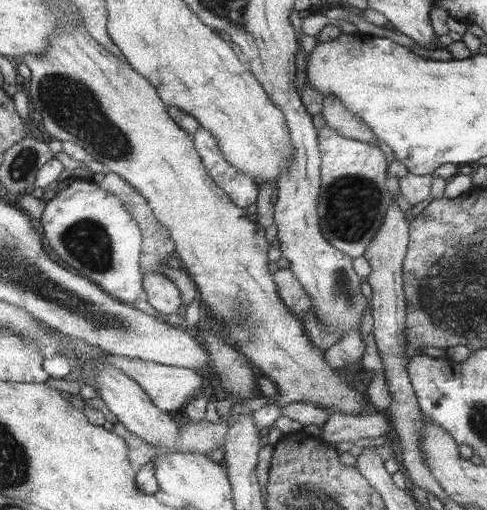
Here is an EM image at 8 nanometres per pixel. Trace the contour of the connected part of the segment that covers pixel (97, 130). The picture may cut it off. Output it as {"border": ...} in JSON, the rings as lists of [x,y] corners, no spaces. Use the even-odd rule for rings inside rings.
{"border":[[[70,17],[67,21],[64,21],[61,25],[57,26],[57,29],[49,36],[48,46],[45,48],[44,56],[34,56],[34,54],[27,54],[24,57],[24,62],[27,66],[32,68],[32,86],[28,97],[31,99],[32,107],[38,111],[42,118],[43,128],[54,139],[59,141],[69,140],[75,142],[84,150],[88,152],[90,158],[94,158],[100,161],[107,169],[107,172],[112,172],[121,175],[125,178],[134,188],[141,191],[141,194],[149,202],[149,206],[153,209],[158,220],[170,231],[171,237],[177,244],[177,254],[186,268],[186,272],[193,279],[196,285],[196,291],[198,292],[199,300],[202,300],[215,315],[217,320],[222,321],[227,326],[227,330],[231,334],[234,340],[234,344],[237,342],[237,349],[248,358],[254,367],[257,367],[270,378],[272,382],[278,387],[277,398],[282,405],[289,403],[308,403],[316,405],[324,410],[328,410],[331,413],[346,413],[349,415],[360,415],[362,408],[364,408],[364,400],[360,397],[360,391],[352,389],[352,386],[348,383],[348,380],[344,377],[345,368],[331,368],[330,364],[324,360],[324,354],[326,351],[322,349],[316,349],[313,346],[306,333],[306,327],[302,320],[296,318],[296,316],[290,313],[284,301],[280,295],[278,295],[277,285],[275,283],[275,275],[270,274],[270,260],[268,259],[268,252],[270,252],[270,246],[268,240],[266,240],[266,229],[259,226],[258,221],[250,220],[250,213],[252,209],[244,209],[232,202],[232,198],[229,194],[226,194],[225,190],[222,190],[217,182],[213,179],[213,175],[209,173],[209,170],[205,167],[205,163],[202,160],[201,154],[196,150],[194,138],[189,132],[186,132],[171,116],[167,104],[161,99],[161,96],[157,92],[157,88],[153,86],[153,82],[150,82],[149,78],[146,78],[143,74],[140,74],[129,61],[122,60],[116,54],[112,54],[105,46],[102,46],[94,37],[90,34],[90,31],[85,27],[82,19],[78,17]]]}

